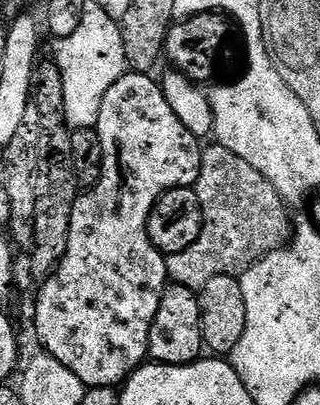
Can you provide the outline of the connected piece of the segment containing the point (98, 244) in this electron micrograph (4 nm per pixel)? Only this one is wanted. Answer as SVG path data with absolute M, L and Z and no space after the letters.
M128 71L118 79L118 83L110 87L110 91L106 91L106 99L102 99L102 111L98 111L98 123L94 126L96 134L102 139L102 175L95 185L77 196L74 211L70 215L70 239L66 243L66 255L62 255L56 272L43 278L41 285L44 286L41 287L40 294L36 297L36 337L40 340L39 348L54 359L58 359L62 367L70 367L70 371L74 371L74 375L78 375L78 379L82 379L82 383L88 389L119 386L149 360L150 327L154 323L154 315L158 315L158 303L162 299L169 280L166 257L152 246L148 238L147 219L156 201L168 189L195 186L200 174L201 142L190 131L186 131L186 127L182 127L178 115L174 115L170 103L166 103L166 95L161 82L157 78L155 81L154 78L155 76L146 73Z

